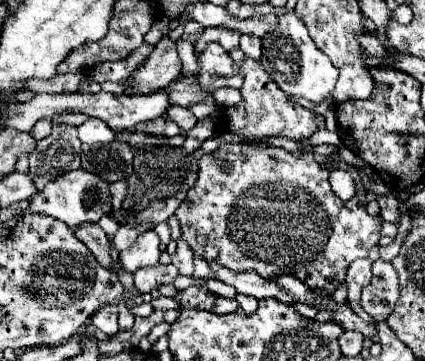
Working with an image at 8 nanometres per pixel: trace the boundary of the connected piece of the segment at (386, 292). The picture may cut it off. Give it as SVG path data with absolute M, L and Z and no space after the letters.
M380 258L372 264L372 274L372 282L362 290L360 306L376 322L382 322L392 314L392 308L398 302L398 276L394 266Z

